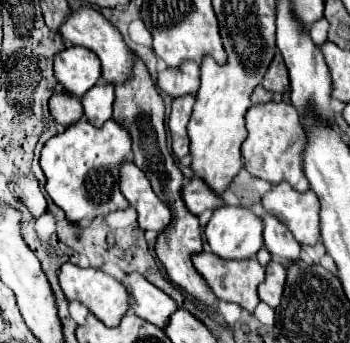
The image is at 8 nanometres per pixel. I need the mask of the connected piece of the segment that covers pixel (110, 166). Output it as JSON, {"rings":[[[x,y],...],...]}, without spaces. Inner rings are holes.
{"rings":[[[80,119],[64,133],[46,141],[40,157],[40,167],[46,175],[46,191],[52,201],[64,209],[70,223],[80,223],[84,219],[106,217],[112,211],[126,209],[128,201],[120,193],[120,163],[126,161],[130,153],[128,135],[116,125],[116,121],[104,123],[104,127],[92,127],[86,119]]]}

